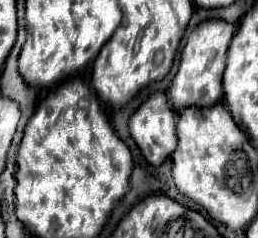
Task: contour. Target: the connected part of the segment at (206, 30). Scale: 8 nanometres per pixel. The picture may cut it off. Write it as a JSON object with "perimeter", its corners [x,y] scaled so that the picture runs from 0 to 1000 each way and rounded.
{"perimeter":[[[795,80],[733,147],[709,214],[686,315],[663,340],[655,416],[678,458],[709,450],[802,450],[857,424],[864,408],[864,290],[872,290],[872,214],[911,139],[911,105],[864,80]]]}

